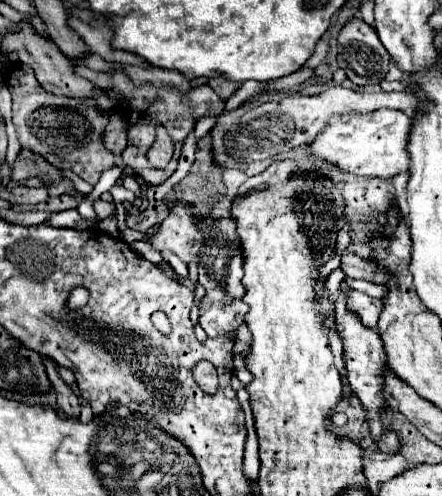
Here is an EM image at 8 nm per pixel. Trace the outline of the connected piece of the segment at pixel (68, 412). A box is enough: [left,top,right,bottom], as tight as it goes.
[46,359,80,419]

